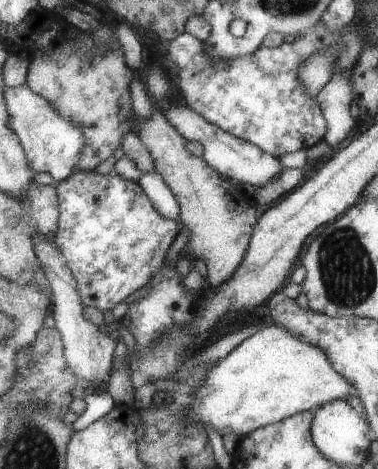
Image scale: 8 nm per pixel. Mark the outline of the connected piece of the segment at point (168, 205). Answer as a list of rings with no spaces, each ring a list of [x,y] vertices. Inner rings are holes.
[[[145,172],[136,181],[144,188],[152,206],[167,219],[178,219],[179,208],[177,200],[162,177],[156,172]]]

